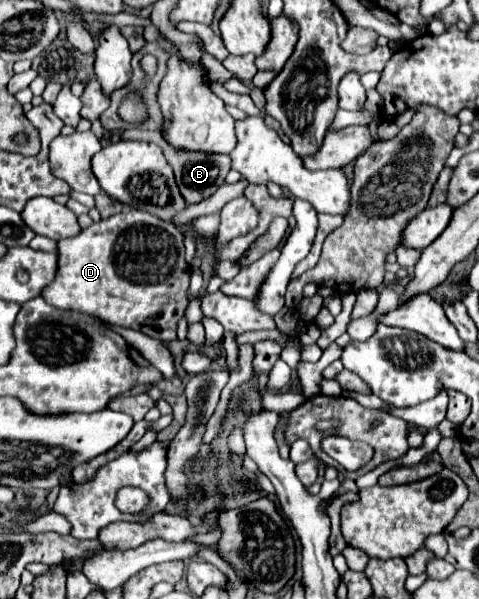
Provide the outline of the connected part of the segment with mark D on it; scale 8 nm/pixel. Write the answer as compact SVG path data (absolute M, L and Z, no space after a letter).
M124 208L122 214L58 242L58 274L42 298L56 308L92 314L108 324L144 330L150 338L170 342L176 340L178 322L188 306L188 284L184 234L144 210Z

